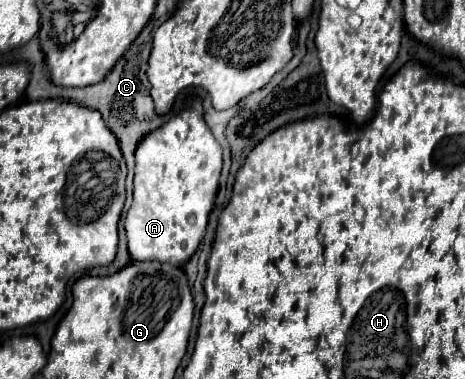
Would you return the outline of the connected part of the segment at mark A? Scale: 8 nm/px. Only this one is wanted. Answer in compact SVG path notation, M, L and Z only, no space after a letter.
M200 99L144 137L136 149L134 199L124 223L130 257L184 265L204 239L220 171L222 147L204 123Z

